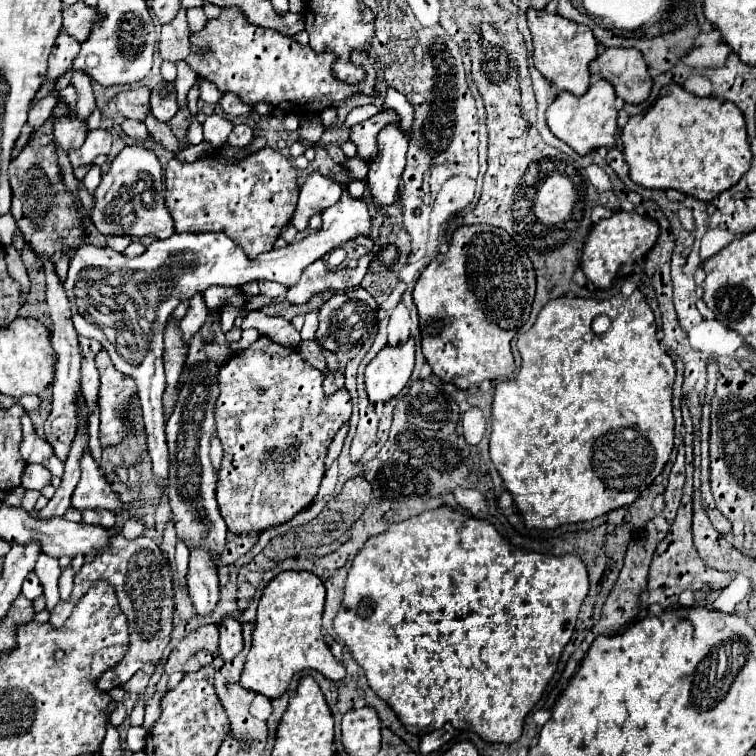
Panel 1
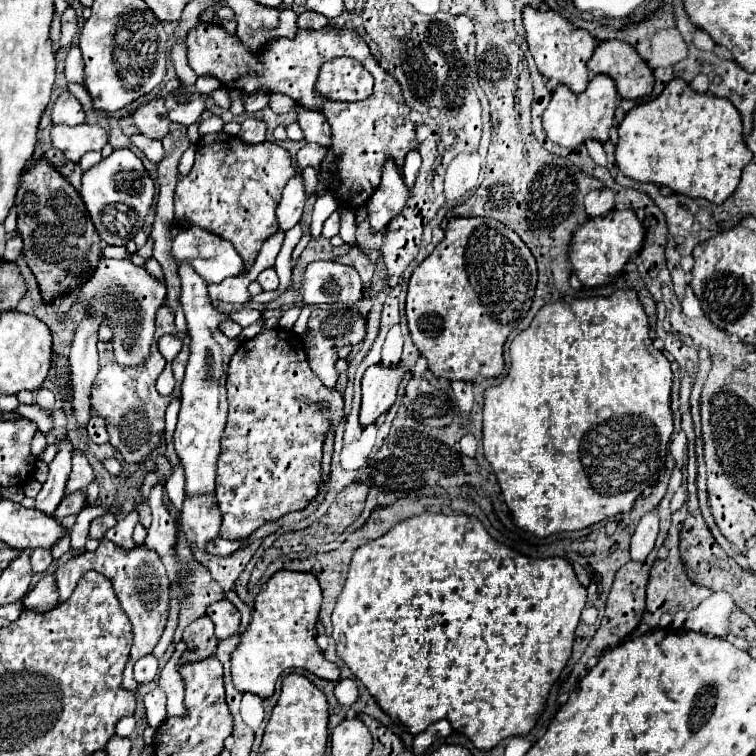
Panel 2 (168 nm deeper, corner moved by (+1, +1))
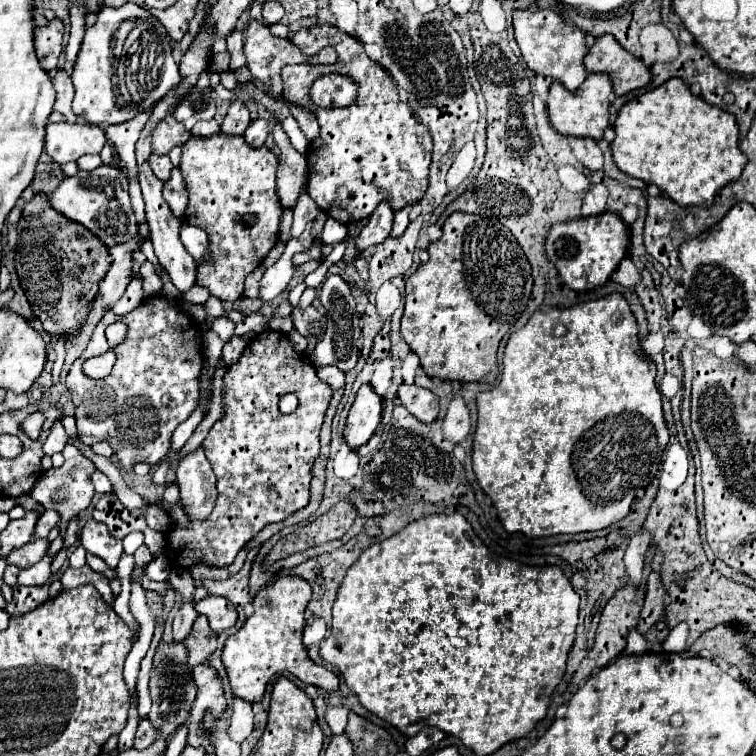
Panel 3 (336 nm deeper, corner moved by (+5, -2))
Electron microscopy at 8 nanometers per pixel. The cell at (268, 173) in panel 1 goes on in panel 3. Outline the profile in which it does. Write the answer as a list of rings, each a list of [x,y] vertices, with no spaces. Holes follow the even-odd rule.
[[[213,135],[191,137],[183,145],[181,175],[187,185],[189,205],[185,219],[209,235],[211,255],[221,263],[203,263],[197,283],[221,301],[237,301],[243,281],[253,273],[279,239],[281,203],[277,199],[277,155],[263,147],[249,147],[243,137]]]

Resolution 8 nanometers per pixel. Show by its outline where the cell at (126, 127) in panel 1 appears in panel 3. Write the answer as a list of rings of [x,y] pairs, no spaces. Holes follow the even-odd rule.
[[[153,153],[153,155],[149,157],[149,165],[151,165],[153,173],[155,173],[161,181],[169,179],[171,169],[173,169],[173,163],[171,163],[169,155],[155,155],[155,153]]]

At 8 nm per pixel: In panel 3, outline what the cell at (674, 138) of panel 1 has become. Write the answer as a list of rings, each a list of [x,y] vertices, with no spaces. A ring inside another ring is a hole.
[[[669,79],[661,87],[625,103],[613,129],[617,133],[615,141],[611,143],[615,165],[629,177],[641,179],[645,183],[655,183],[681,207],[711,207],[715,195],[727,183],[737,181],[747,163],[745,155],[739,151],[739,131],[735,115],[705,103],[701,97],[695,97],[681,79]]]

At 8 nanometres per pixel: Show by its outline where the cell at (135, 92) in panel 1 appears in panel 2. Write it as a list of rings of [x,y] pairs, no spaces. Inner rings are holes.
[[[155,100],[137,108],[137,112],[133,114],[133,122],[141,134],[155,138],[155,140],[163,140],[171,124],[163,100]]]

